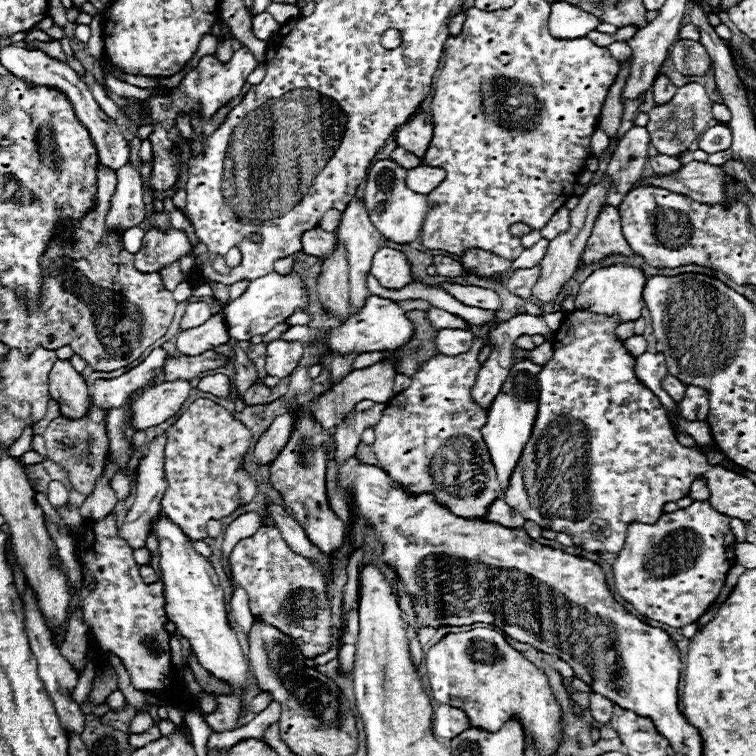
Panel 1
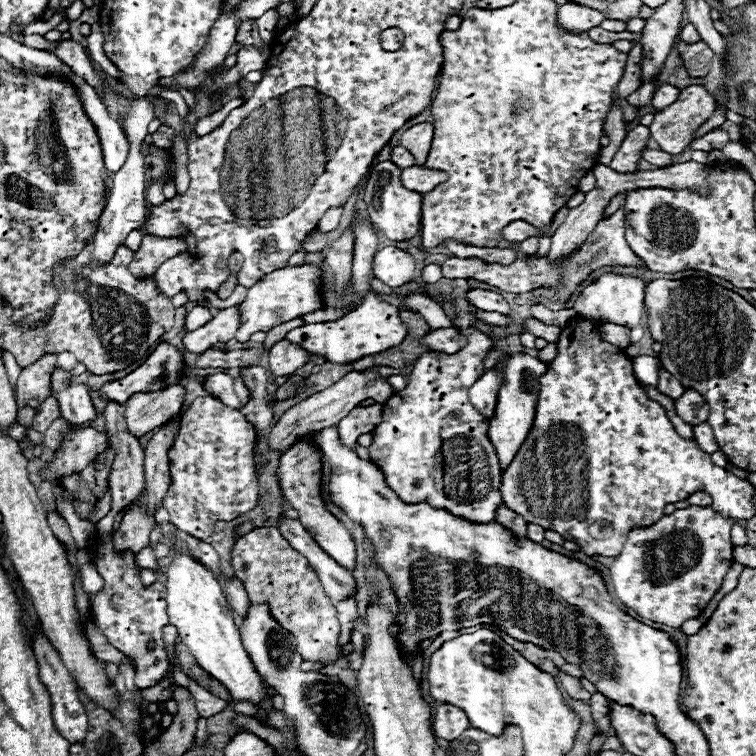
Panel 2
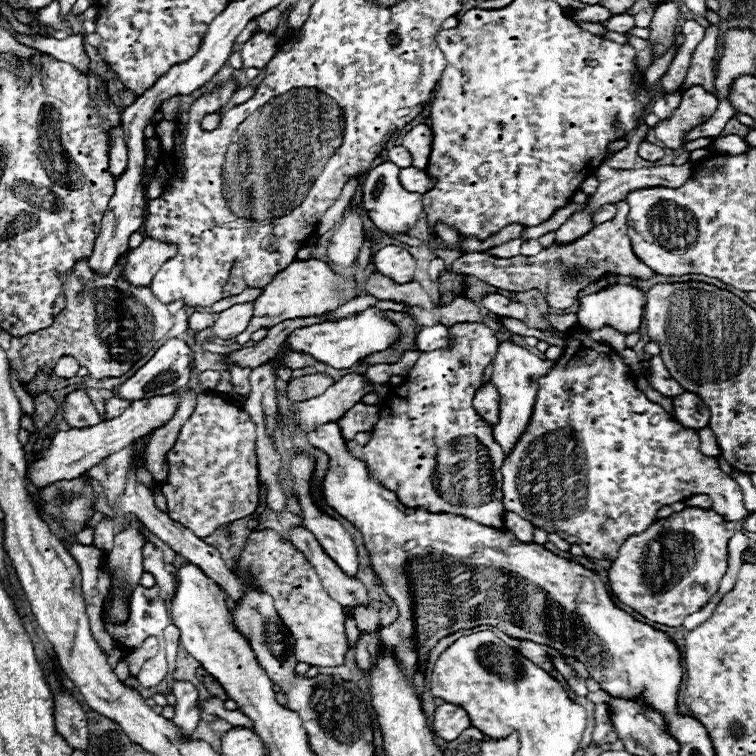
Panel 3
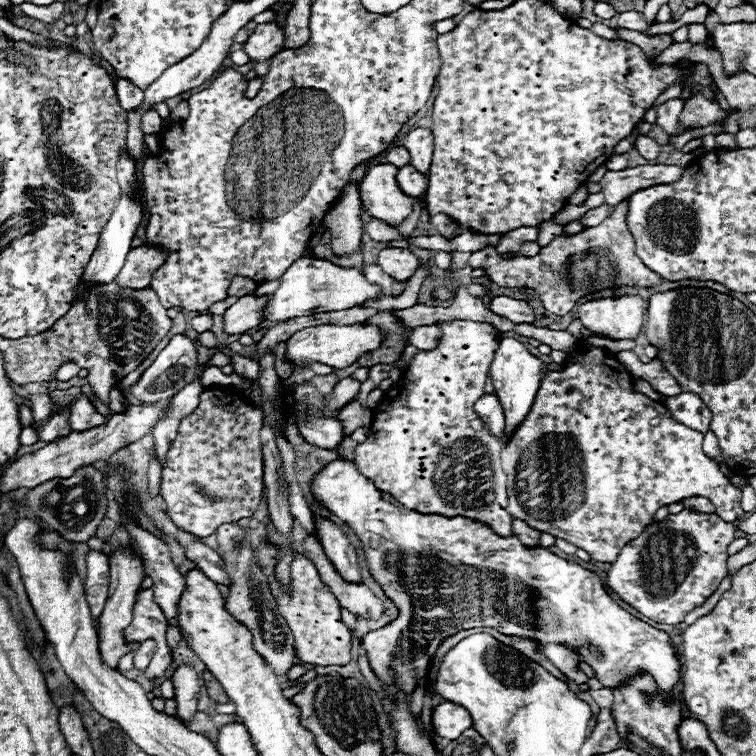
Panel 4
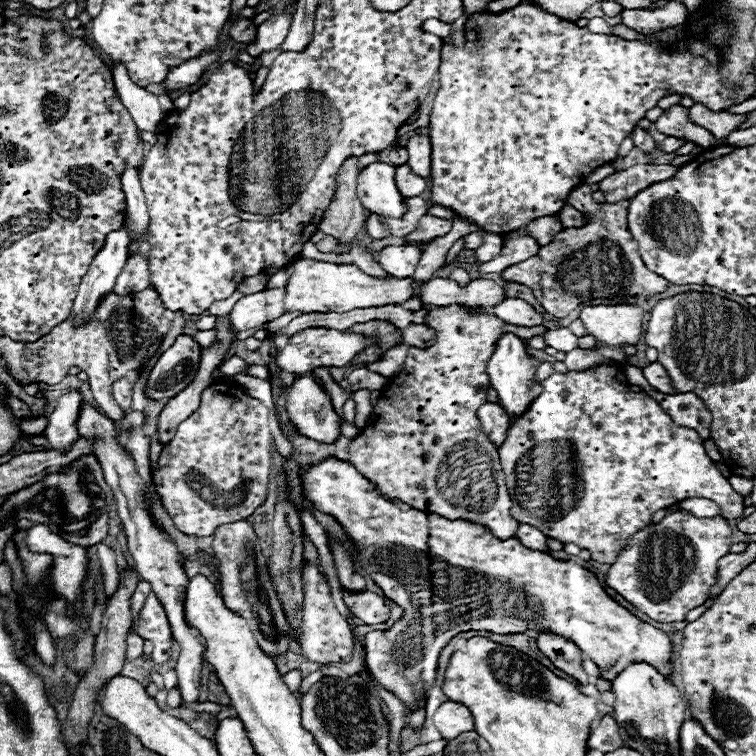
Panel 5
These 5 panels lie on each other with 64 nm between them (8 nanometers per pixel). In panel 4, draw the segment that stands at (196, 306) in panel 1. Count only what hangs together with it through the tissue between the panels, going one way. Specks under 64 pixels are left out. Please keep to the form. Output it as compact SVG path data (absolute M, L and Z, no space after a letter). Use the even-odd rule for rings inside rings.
M212 314L194 316L194 318L190 320L190 324L192 324L192 328L194 328L196 332L206 332L206 330L212 328Z

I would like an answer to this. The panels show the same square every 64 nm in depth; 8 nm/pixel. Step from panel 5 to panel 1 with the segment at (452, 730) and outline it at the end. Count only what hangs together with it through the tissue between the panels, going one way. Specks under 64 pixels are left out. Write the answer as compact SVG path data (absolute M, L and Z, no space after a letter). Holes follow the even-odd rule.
M436 706L432 724L434 724L434 734L446 740L456 738L462 730L470 726L466 712L460 708L452 708L452 706Z

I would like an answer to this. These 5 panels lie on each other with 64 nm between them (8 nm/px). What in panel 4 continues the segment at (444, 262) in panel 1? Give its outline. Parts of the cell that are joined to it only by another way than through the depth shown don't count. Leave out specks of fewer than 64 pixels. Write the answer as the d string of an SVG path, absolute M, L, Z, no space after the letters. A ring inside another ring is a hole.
M624 200L616 204L614 212L602 224L586 228L576 236L558 236L536 256L516 256L504 260L500 254L496 254L496 247L488 246L472 252L466 266L484 268L490 282L498 284L500 288L534 288L548 312L564 316L582 296L606 286L654 286L662 280L636 256L634 238L626 226L626 216L628 202Z

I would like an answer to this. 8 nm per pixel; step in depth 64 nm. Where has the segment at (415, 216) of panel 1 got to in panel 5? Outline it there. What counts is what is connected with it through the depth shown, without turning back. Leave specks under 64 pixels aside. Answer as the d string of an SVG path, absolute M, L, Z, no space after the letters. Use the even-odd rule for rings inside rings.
M384 162L370 164L358 174L358 198L368 212L386 218L400 218L408 210L394 184L394 166Z

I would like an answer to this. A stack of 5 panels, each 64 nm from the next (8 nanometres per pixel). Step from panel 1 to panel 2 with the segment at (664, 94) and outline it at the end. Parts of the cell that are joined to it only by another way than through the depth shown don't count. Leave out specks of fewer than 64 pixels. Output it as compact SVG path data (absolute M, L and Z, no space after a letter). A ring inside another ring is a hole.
M660 82L658 86L656 86L656 94L654 94L654 98L652 98L652 106L654 106L654 110L656 108L666 108L668 104L672 104L672 100L676 100L676 94L678 90L672 90L672 84L666 84L666 82Z

